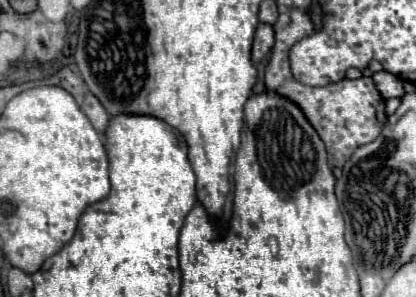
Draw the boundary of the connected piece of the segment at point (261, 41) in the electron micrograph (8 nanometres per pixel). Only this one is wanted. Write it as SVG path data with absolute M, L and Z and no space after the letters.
M258 24L252 44L252 62L258 64L274 46L274 28L270 24Z

